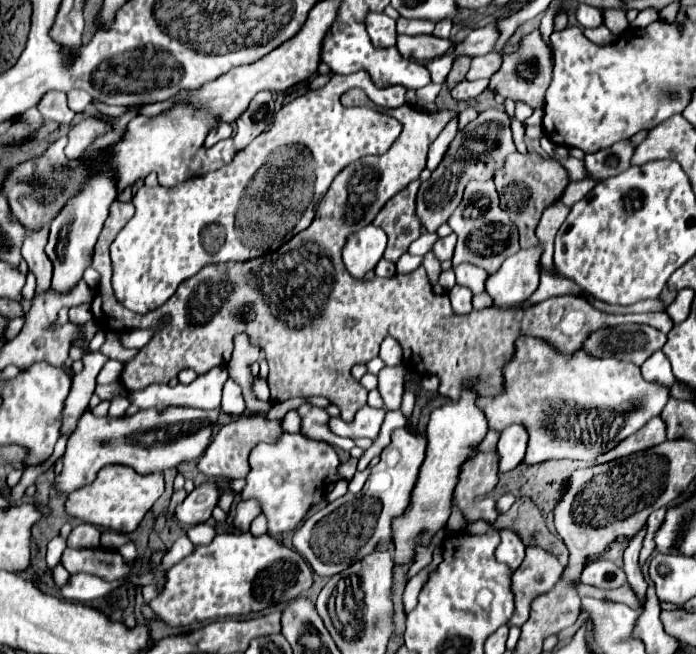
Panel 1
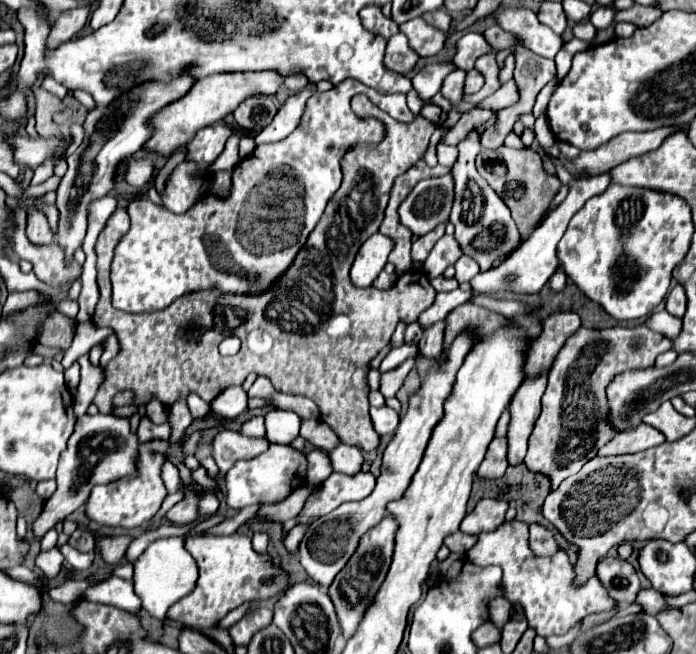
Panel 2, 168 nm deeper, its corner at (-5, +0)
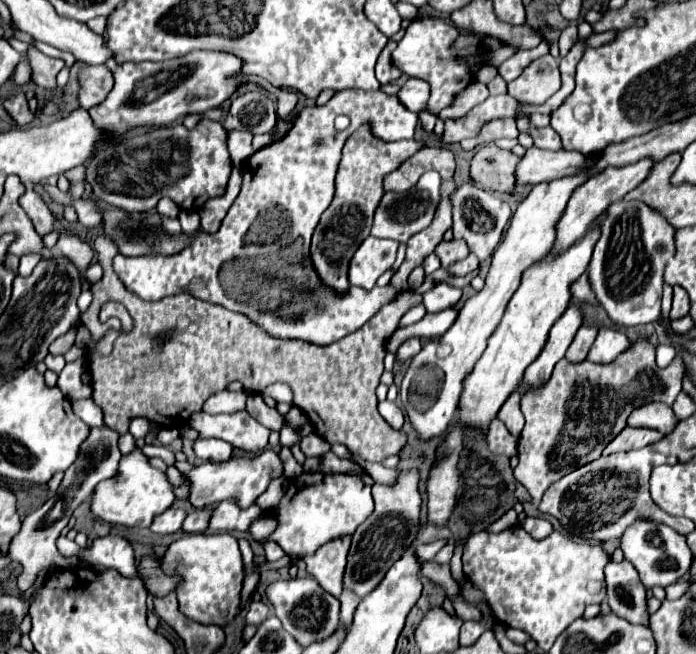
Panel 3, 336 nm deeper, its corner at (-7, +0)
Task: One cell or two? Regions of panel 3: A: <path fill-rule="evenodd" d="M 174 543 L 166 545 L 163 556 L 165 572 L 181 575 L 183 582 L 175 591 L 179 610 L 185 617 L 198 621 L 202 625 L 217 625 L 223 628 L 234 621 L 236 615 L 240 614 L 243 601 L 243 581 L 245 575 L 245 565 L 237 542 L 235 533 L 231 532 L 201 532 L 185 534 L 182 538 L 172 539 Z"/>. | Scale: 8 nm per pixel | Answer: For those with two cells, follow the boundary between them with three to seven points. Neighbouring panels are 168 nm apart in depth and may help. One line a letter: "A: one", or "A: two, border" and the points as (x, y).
A: one

